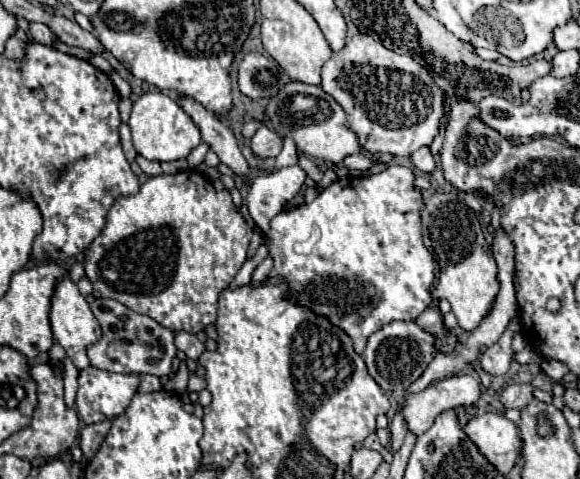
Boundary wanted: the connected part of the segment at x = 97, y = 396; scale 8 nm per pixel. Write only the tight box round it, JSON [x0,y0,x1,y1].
[78,366,138,424]

